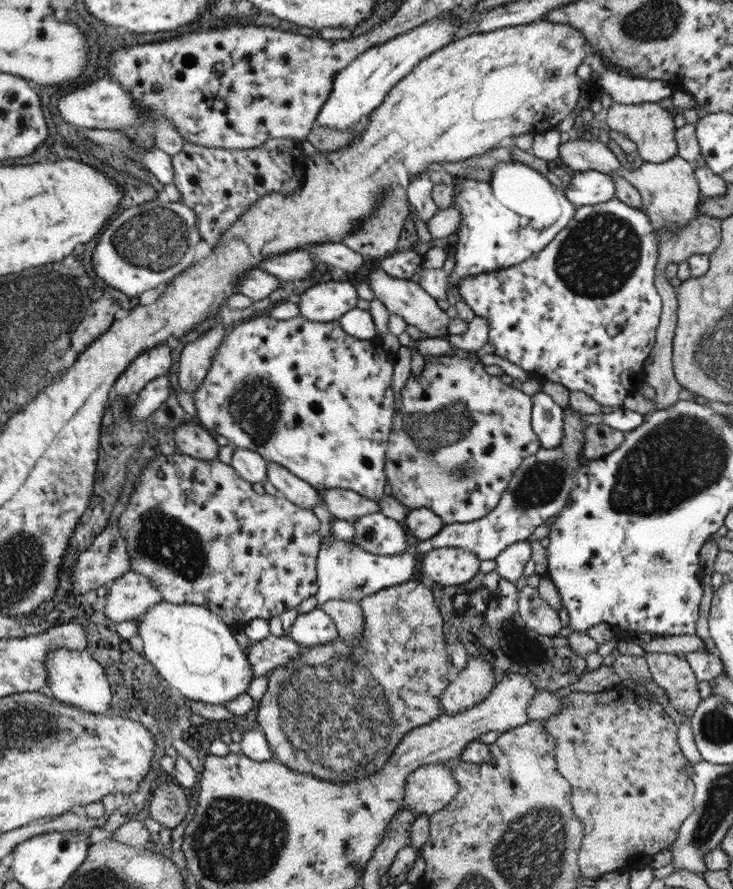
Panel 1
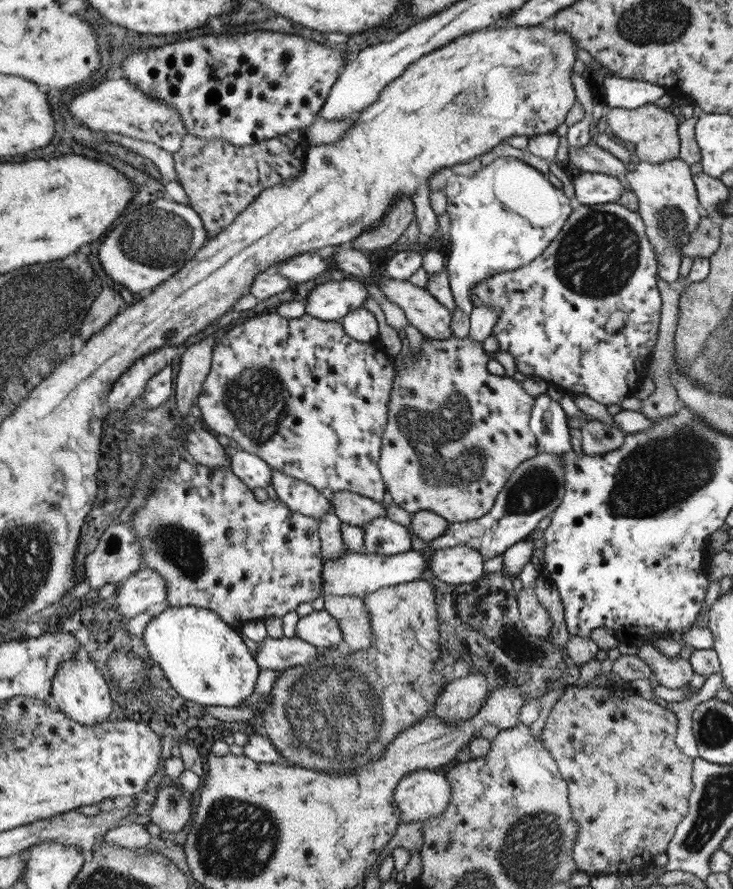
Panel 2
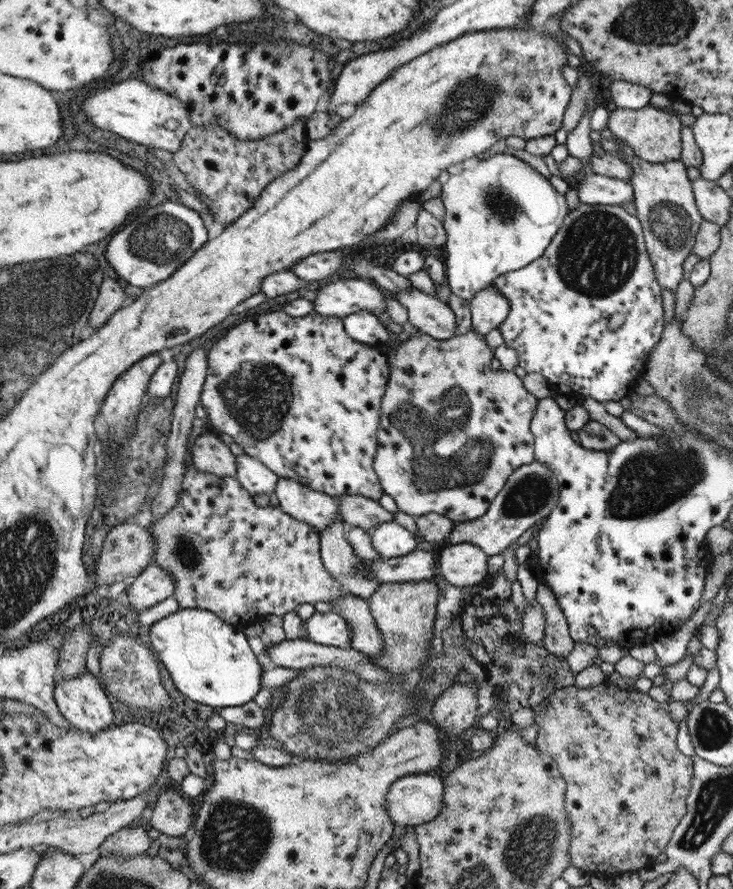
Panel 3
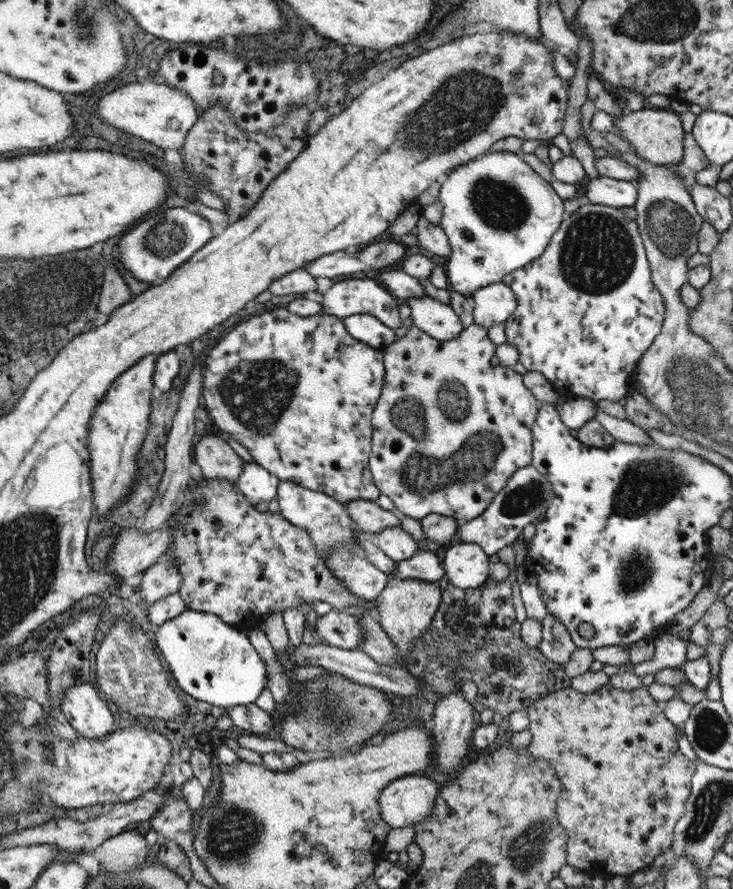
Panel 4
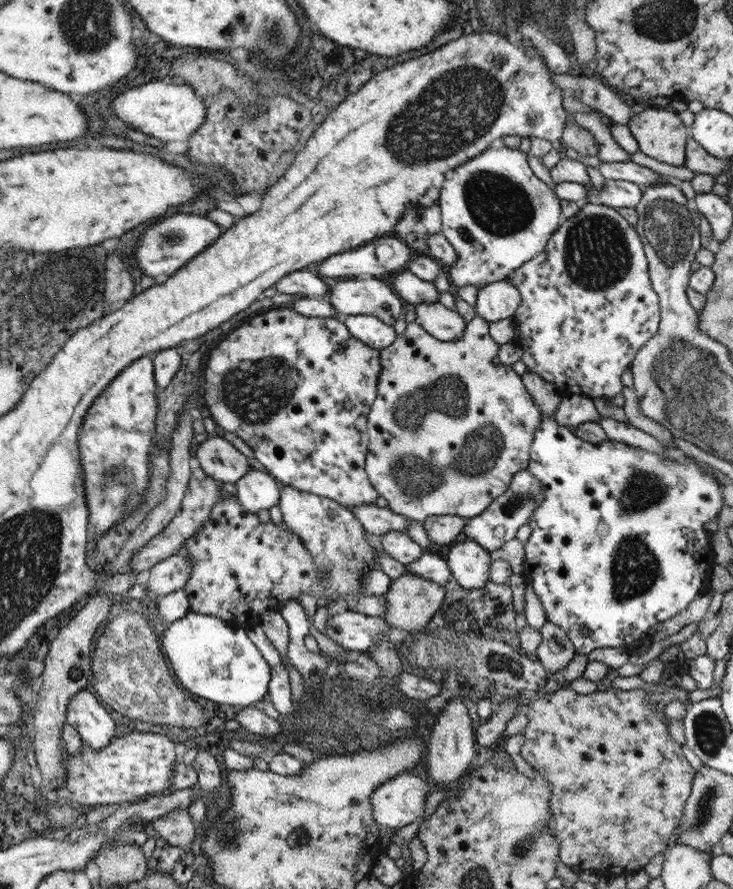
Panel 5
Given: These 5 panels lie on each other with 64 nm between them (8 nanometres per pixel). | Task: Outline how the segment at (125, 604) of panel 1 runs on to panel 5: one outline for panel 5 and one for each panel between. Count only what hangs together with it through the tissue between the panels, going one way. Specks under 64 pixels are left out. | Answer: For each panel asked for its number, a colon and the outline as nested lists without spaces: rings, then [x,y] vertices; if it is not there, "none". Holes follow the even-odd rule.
2: [[[139,568],[125,582],[117,584],[111,604],[115,602],[117,614],[125,618],[135,618],[147,612],[149,606],[163,602],[163,600],[167,600],[165,578],[155,570]]]
3: [[[149,564],[143,572],[135,576],[135,580],[127,588],[129,608],[137,610],[139,614],[145,608],[157,606],[169,596],[173,596],[173,588],[175,588],[175,580],[171,578],[171,574],[159,566]]]
4: [[[161,558],[157,564],[149,566],[143,572],[141,582],[137,586],[137,594],[147,604],[155,604],[165,596],[179,592],[179,586],[181,586],[181,572],[177,570],[177,564],[173,562],[173,558]]]
5: [[[181,554],[161,560],[157,566],[153,566],[149,570],[147,584],[145,584],[145,588],[149,590],[149,596],[161,598],[171,592],[183,590],[185,582],[189,580],[191,566],[193,564],[189,562],[189,558],[185,558]]]

